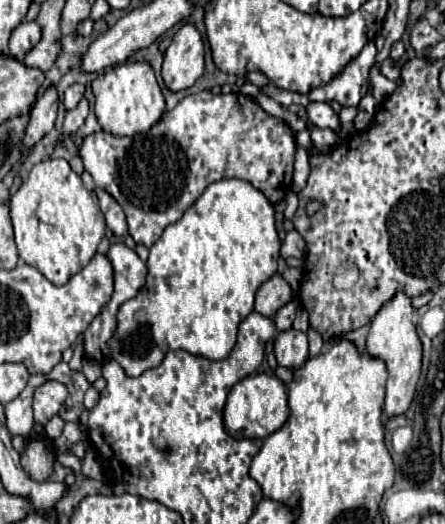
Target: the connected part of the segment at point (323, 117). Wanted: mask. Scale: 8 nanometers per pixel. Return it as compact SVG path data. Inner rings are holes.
M309 103L307 107L307 113L309 113L309 121L317 127L329 127L333 129L335 133L339 133L343 129L341 125L341 119L339 115L333 111L331 105L325 105L325 103Z

